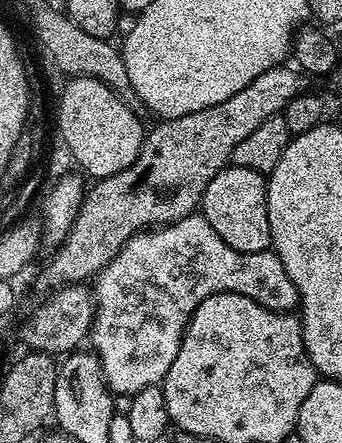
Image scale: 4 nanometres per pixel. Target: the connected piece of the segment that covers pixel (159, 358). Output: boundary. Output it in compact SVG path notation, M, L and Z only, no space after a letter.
M200 212L191 213L165 226L155 226L133 234L131 240L121 246L120 252L98 272L91 289L95 309L93 329L89 332L88 341L93 342L92 353L101 361L101 375L105 378L105 385L117 396L132 396L143 388L164 383L179 352L185 325L191 320L195 308L207 300L207 296L222 292L242 294L263 308L278 312L293 312L299 306L295 284L291 284L287 268L283 268L279 256L272 249L244 254L231 248Z

